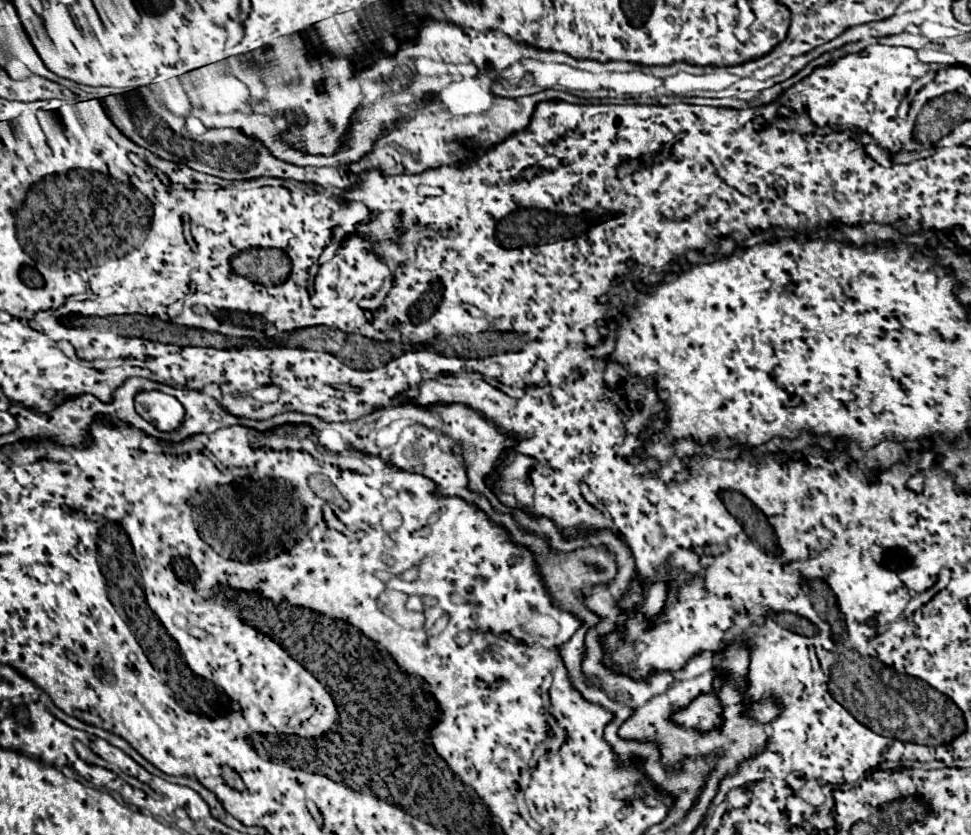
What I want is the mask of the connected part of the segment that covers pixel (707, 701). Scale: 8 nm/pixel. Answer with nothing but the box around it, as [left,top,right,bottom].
[674,696,720,732]

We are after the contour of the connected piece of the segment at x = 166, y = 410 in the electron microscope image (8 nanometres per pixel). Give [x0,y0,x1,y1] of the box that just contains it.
[136,390,184,430]

